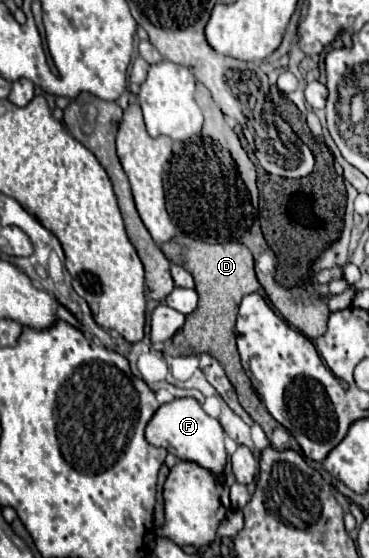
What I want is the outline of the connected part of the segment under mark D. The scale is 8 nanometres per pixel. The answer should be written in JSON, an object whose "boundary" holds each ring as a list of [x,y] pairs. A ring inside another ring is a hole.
{"boundary":[[[176,240],[162,246],[162,250],[166,252],[166,256],[172,262],[182,264],[184,268],[198,268],[198,272],[192,272],[196,286],[208,288],[208,294],[204,294],[204,292],[198,294],[200,296],[198,308],[186,316],[186,324],[182,328],[182,336],[184,336],[182,350],[192,350],[194,354],[204,352],[204,354],[214,356],[224,366],[228,380],[236,388],[236,394],[238,394],[242,408],[252,416],[252,420],[256,424],[262,426],[266,436],[272,436],[272,432],[276,428],[276,420],[270,416],[270,412],[266,410],[266,406],[258,398],[256,390],[252,388],[250,378],[242,370],[240,356],[236,350],[236,336],[234,336],[234,324],[236,324],[240,300],[252,292],[258,292],[264,296],[264,290],[262,290],[262,286],[254,274],[252,252],[240,242],[228,242],[224,246],[222,244],[208,244],[208,248],[204,248],[204,244],[202,244],[202,250],[198,246],[200,244],[194,244],[194,242],[190,246],[182,246]]]}

